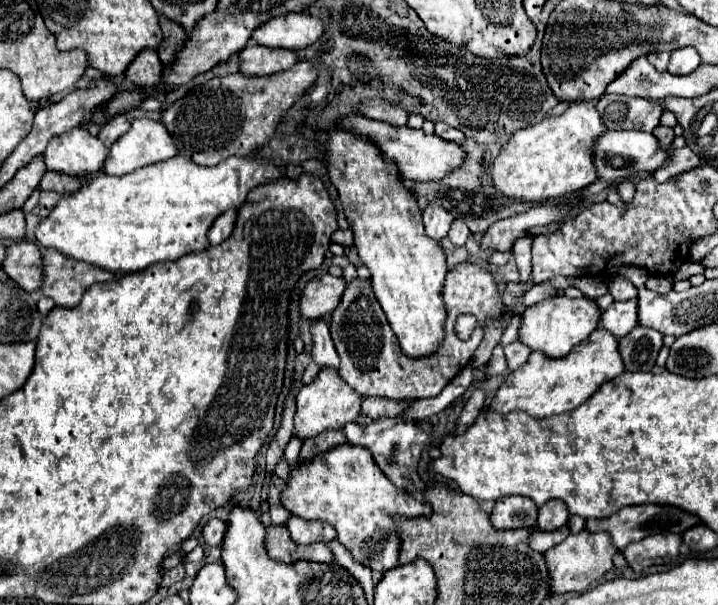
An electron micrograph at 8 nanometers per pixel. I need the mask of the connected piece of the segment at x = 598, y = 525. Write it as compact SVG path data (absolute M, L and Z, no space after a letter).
M628 506L626 510L618 510L616 514L612 514L610 518L588 518L586 520L586 530L588 532L606 532L610 534L612 538L612 544L618 548L618 552L622 552L630 542L638 542L646 536L652 536L652 534L682 534L684 530L688 530L690 526L696 526L698 524L698 518L692 516L692 514L686 514L684 510L680 508L674 508L674 506Z

